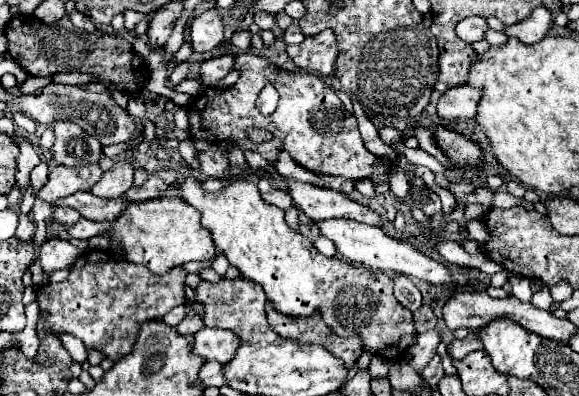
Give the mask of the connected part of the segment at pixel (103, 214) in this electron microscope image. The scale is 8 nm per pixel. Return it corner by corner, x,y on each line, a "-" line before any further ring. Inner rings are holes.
75,192
55,204
57,206
73,206
75,210
79,210
79,214
83,218
93,220
93,222
111,222
111,220
119,218
119,214
127,208
129,202
125,198
103,200
91,192

